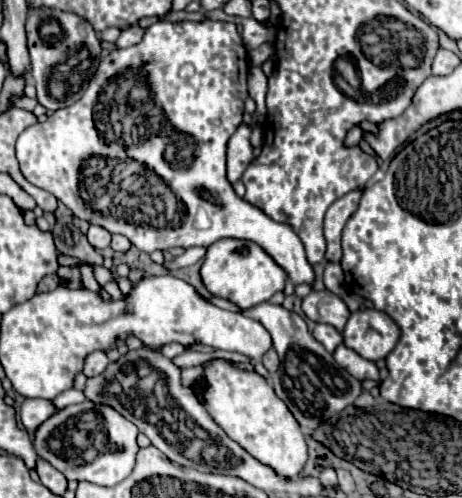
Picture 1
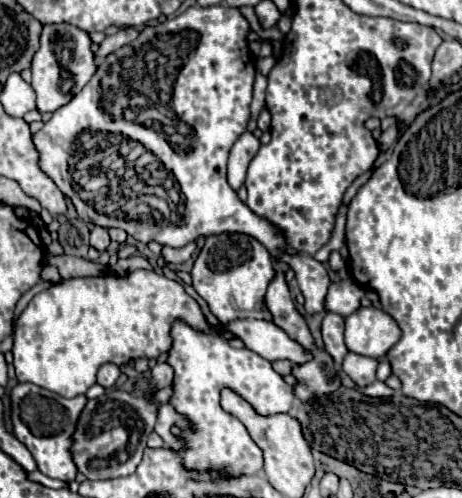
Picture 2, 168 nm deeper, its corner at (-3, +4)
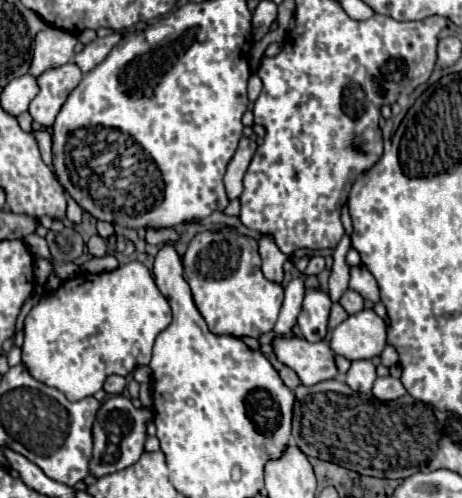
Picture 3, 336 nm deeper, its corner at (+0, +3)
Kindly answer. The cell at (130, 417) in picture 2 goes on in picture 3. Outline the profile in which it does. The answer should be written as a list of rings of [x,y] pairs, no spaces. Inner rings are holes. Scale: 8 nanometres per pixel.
[[[110,395],[102,403],[94,423],[94,453],[90,461],[90,473],[94,477],[104,477],[134,465],[138,457],[144,453],[148,419],[150,419],[150,411],[142,407],[134,407],[134,403],[128,397]]]

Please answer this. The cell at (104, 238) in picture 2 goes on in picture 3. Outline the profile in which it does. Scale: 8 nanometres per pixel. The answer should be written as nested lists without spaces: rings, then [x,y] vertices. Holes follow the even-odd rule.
[[[94,235],[94,237],[90,237],[90,241],[86,243],[86,247],[88,247],[88,251],[90,251],[90,255],[94,255],[94,257],[104,257],[106,255],[106,239],[102,239],[100,235]]]

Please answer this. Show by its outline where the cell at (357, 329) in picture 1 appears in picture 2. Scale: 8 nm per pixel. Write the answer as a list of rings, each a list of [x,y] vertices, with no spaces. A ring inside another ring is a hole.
[[[359,308],[345,318],[345,344],[355,354],[383,358],[399,338],[397,322],[379,308]]]

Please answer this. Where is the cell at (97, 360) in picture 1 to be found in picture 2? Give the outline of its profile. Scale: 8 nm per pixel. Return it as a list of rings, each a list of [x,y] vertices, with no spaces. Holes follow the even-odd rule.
[[[103,364],[97,372],[97,384],[101,384],[103,388],[111,388],[115,384],[115,380],[119,378],[119,368],[115,364]]]

